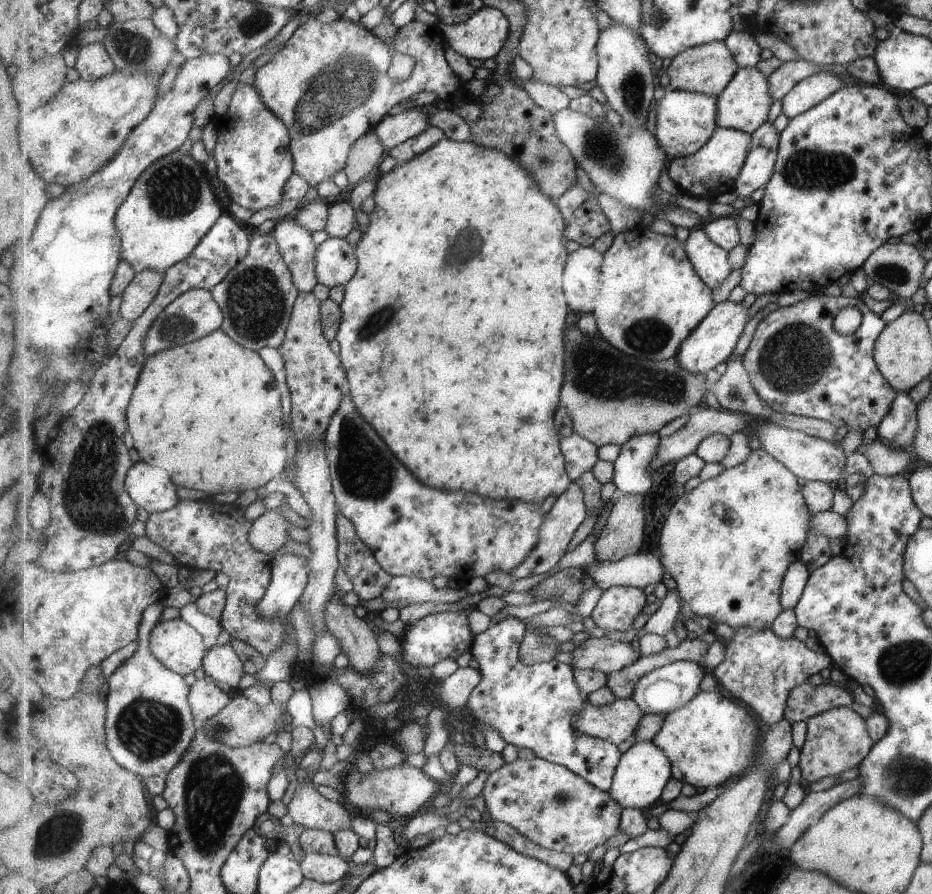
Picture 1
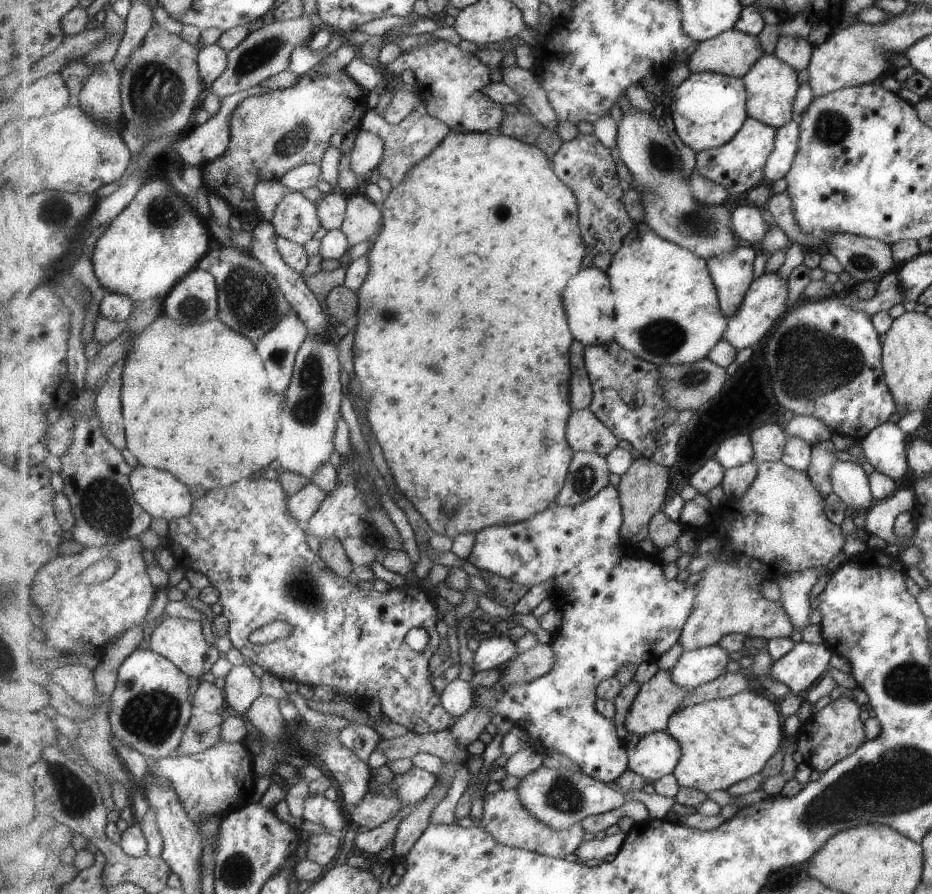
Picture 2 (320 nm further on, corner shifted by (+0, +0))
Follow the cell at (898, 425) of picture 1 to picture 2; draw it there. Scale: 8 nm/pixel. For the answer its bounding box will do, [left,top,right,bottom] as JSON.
[859,423,908,480]

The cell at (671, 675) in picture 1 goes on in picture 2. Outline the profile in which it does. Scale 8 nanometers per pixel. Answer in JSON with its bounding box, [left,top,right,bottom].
[671,645,729,691]

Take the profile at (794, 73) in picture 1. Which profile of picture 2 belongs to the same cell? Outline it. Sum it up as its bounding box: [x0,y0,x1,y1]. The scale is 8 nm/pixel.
[774,35,815,72]

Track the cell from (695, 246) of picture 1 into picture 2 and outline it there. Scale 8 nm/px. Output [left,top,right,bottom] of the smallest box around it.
[707,244,757,318]

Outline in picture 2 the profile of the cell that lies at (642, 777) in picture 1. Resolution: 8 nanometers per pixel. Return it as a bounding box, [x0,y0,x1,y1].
[629,731,681,783]

